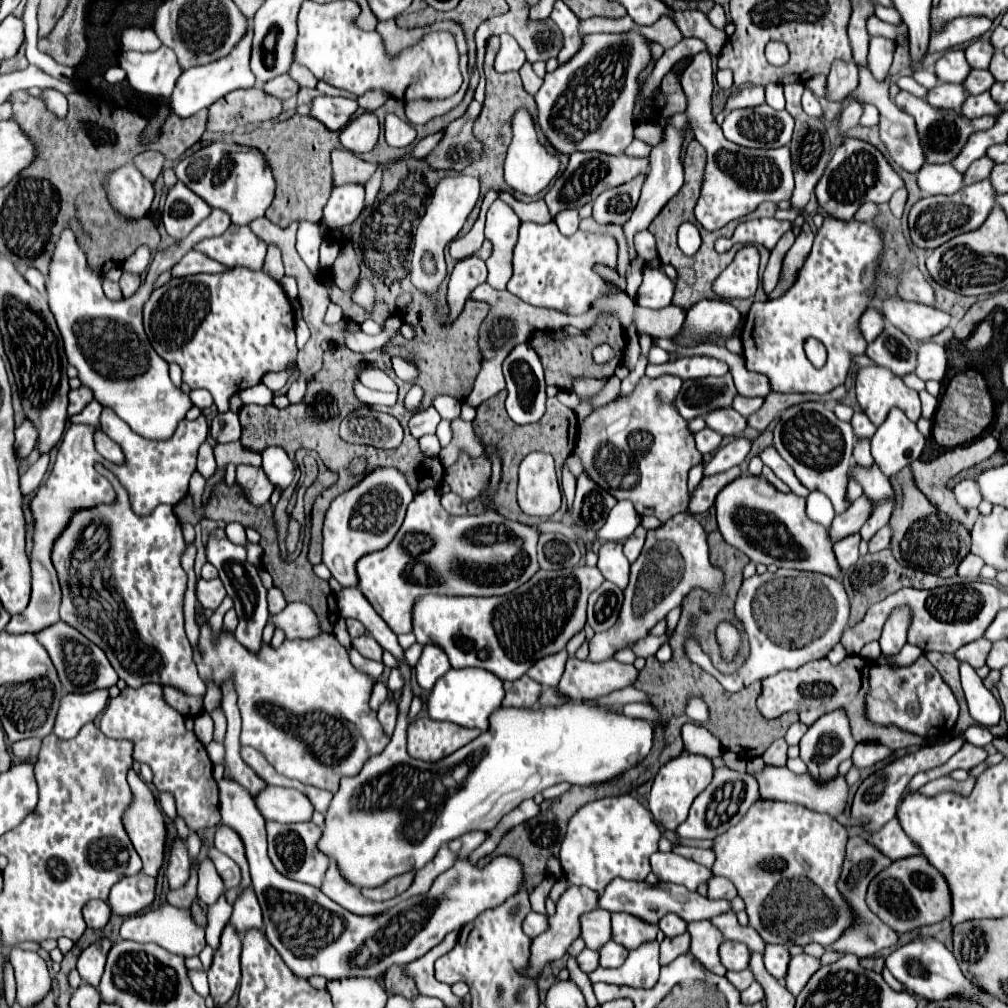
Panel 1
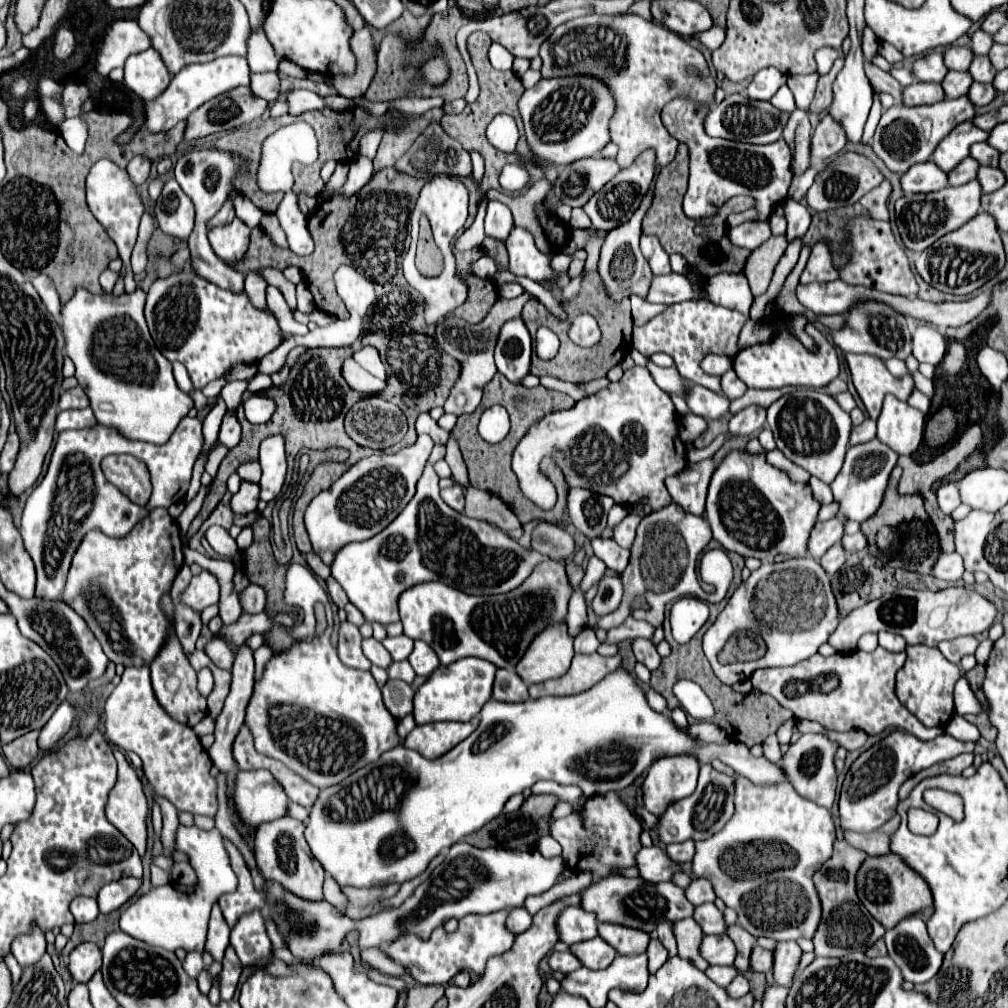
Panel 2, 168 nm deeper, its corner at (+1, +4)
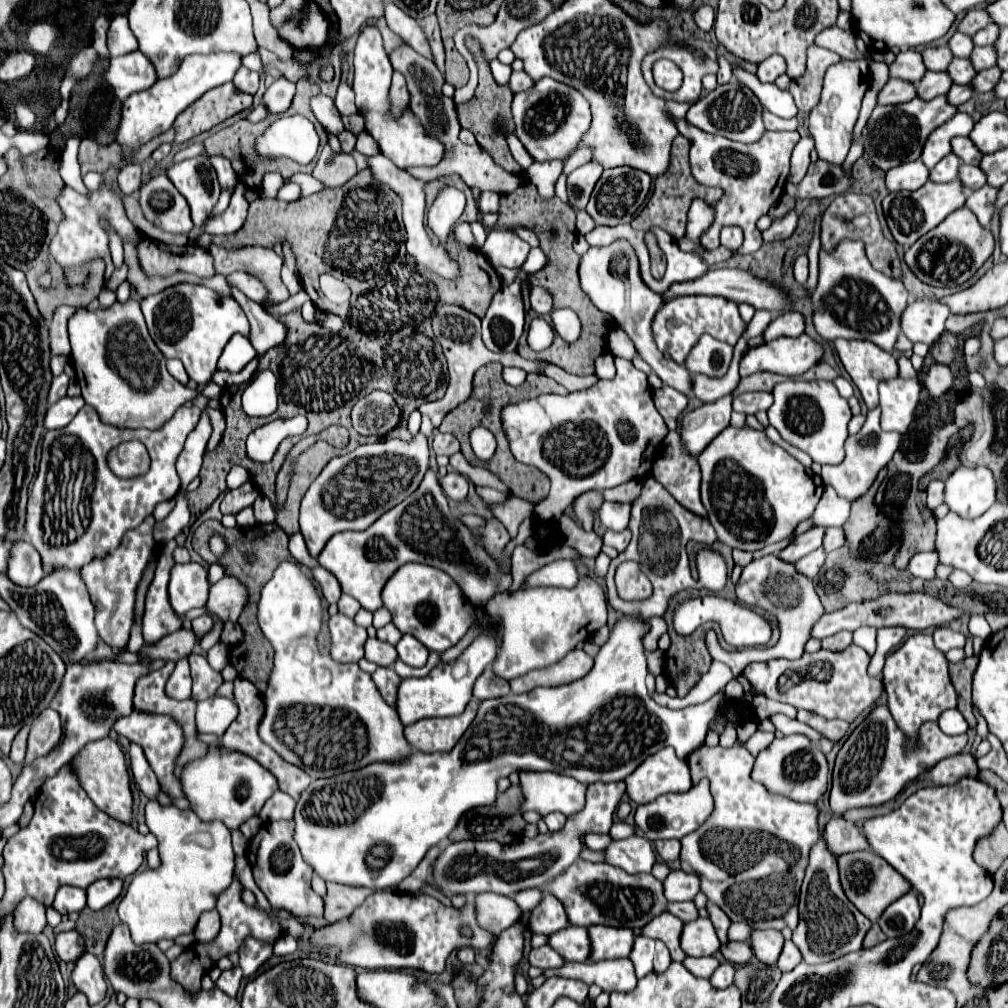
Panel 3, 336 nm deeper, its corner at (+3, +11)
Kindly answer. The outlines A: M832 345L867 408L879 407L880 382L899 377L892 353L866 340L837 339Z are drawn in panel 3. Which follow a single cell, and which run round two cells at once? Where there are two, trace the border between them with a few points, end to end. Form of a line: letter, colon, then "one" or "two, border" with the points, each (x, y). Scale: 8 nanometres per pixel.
A: one

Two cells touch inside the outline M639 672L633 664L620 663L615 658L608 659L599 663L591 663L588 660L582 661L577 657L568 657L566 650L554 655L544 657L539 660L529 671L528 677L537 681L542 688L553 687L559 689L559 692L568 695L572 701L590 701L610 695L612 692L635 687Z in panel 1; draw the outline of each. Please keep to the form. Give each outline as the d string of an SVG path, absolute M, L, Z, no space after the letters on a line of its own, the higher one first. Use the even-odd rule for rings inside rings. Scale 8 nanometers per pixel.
M566 650L544 657L544 660L537 661L527 671L527 675L540 683L542 688L556 688L556 685L559 685L561 676L563 676L567 659L568 653Z
M568 657L563 676L556 688L564 695L568 695L572 701L590 701L610 695L612 692L635 687L639 672L633 664L620 663L615 658L599 663L591 663L588 660L582 661L577 657Z

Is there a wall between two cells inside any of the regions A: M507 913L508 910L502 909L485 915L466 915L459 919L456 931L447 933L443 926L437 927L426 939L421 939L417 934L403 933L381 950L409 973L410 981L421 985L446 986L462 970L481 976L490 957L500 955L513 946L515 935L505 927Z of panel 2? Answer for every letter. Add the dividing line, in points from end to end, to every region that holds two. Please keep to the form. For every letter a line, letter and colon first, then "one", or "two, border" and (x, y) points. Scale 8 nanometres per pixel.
A: one

